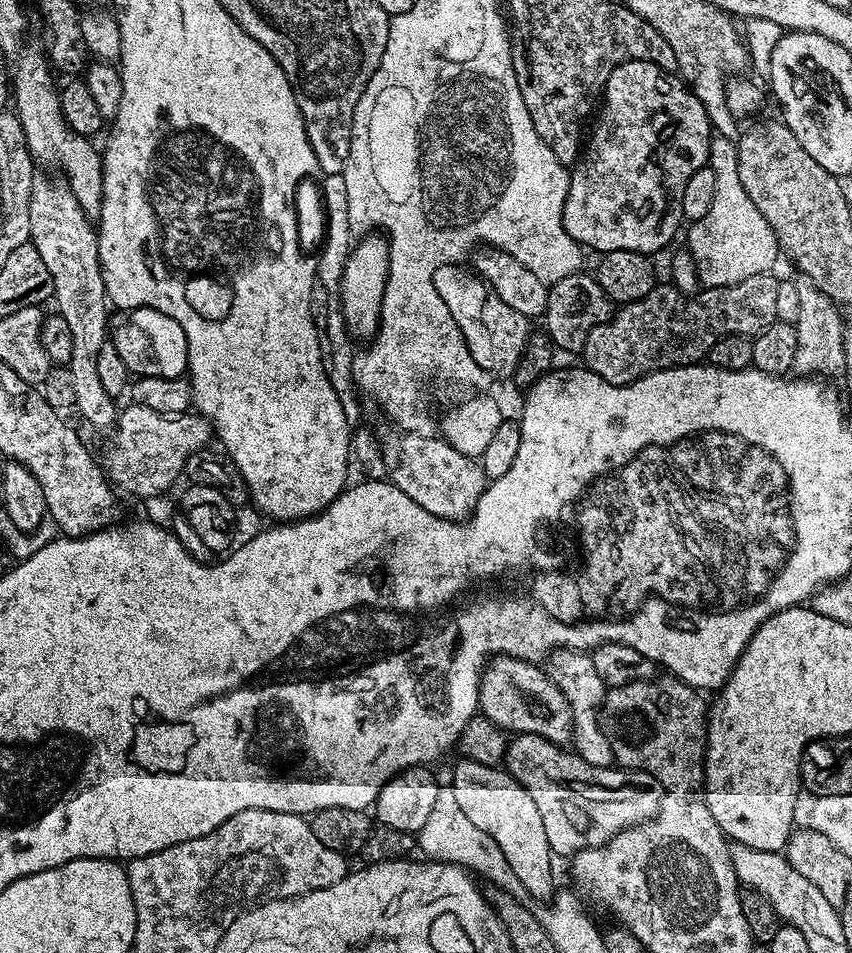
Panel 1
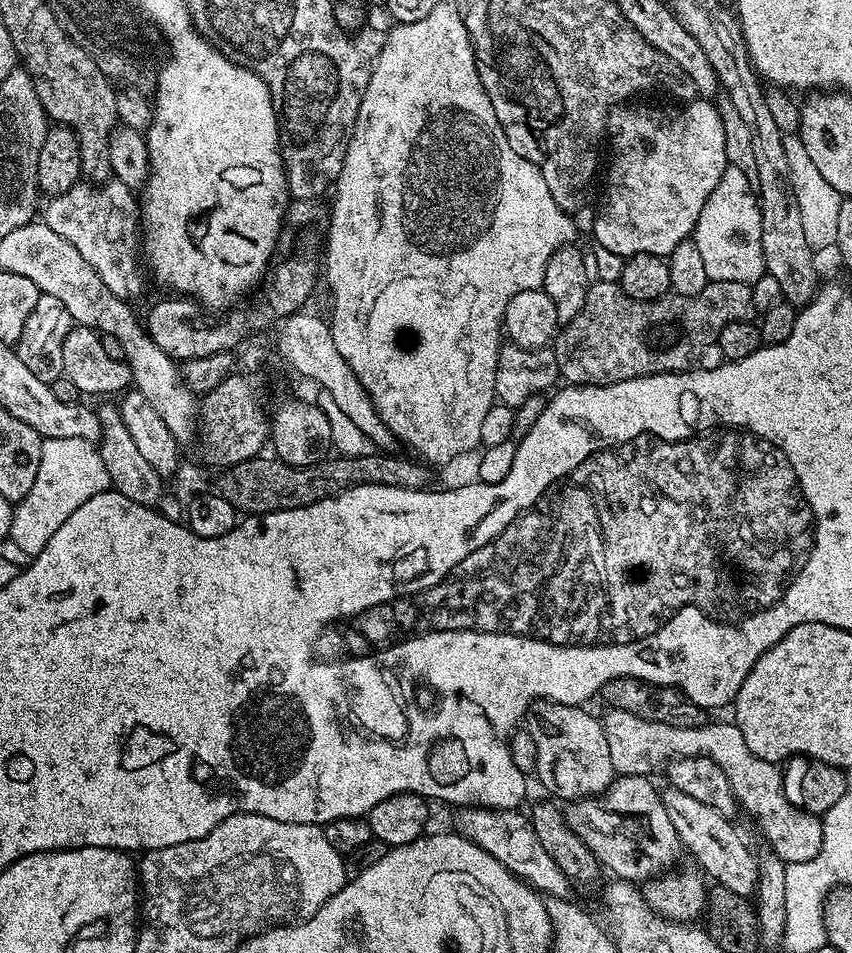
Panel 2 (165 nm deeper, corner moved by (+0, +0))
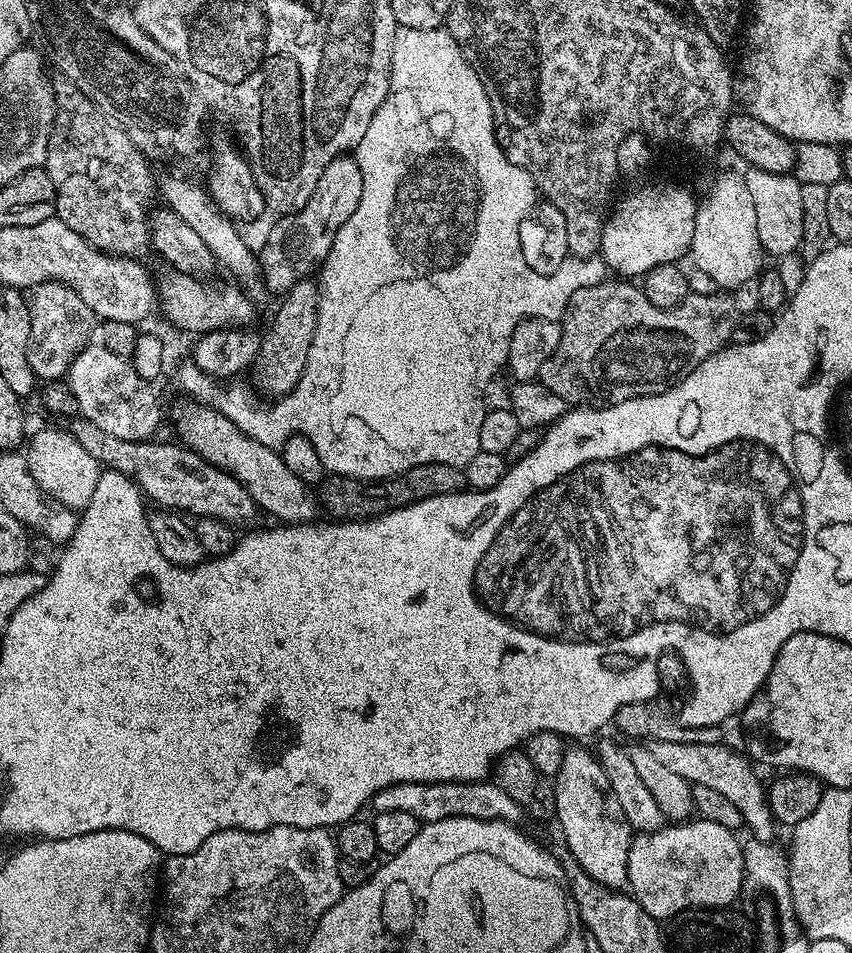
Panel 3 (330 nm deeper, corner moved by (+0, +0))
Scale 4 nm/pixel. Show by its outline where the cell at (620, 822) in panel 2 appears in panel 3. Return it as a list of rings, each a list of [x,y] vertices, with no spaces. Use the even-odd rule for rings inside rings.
[[[703,818],[633,835],[627,880],[631,895],[658,922],[694,908],[724,910],[735,905],[736,895],[745,887],[744,850],[736,836],[733,829]]]

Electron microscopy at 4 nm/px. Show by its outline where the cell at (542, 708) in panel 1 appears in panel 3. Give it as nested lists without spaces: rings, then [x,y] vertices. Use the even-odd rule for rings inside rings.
[[[567,747],[564,751],[562,760],[562,766],[559,767],[559,773],[554,778],[553,788],[555,790],[555,821],[558,822],[560,830],[564,836],[566,846],[573,858],[576,860],[576,866],[587,873],[592,880],[597,881],[605,888],[609,890],[620,890],[627,885],[628,880],[628,864],[629,864],[629,848],[632,845],[632,837],[634,835],[634,829],[630,826],[628,819],[622,813],[622,806],[619,805],[616,798],[614,798],[612,787],[610,786],[609,779],[606,777],[606,772],[602,770],[599,759],[591,754],[584,748],[572,748]]]

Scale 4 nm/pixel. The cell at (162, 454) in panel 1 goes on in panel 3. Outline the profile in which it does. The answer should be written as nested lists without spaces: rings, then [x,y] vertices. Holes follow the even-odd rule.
[[[315,279],[298,282],[290,291],[283,293],[280,305],[272,316],[268,333],[263,333],[260,353],[254,365],[254,384],[261,393],[269,392],[269,397],[279,398],[288,395],[298,386],[304,373],[306,358],[310,354],[310,342],[314,342],[314,330],[318,322],[318,302],[320,289]]]

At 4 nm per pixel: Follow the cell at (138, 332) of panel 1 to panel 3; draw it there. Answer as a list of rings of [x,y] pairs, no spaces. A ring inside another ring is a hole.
[[[355,155],[334,158],[334,162],[322,170],[322,178],[318,178],[318,186],[314,186],[310,202],[306,202],[302,210],[286,212],[276,218],[268,232],[269,240],[258,248],[261,269],[266,270],[264,284],[269,293],[290,291],[323,265],[334,246],[334,238],[338,238],[338,230],[342,230],[346,218],[358,210],[358,202],[362,202],[362,170],[358,168]]]

